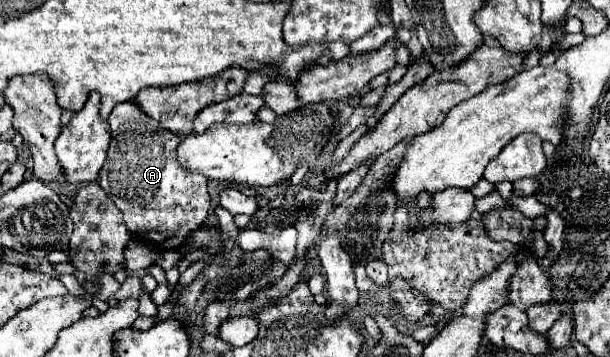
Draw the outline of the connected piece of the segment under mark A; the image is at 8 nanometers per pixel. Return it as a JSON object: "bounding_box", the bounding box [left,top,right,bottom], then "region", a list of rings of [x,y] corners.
{"bounding_box":[99,103,209,251],"region":[[[119,103],[111,115],[111,147],[99,175],[99,185],[121,209],[129,233],[147,239],[161,251],[179,249],[209,215],[207,179],[183,171],[177,161],[179,137],[147,117],[135,103]]]}

